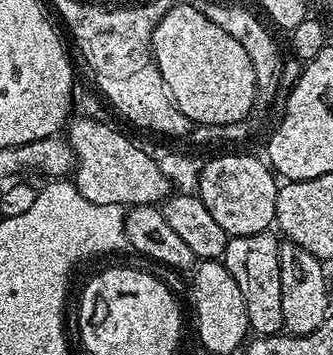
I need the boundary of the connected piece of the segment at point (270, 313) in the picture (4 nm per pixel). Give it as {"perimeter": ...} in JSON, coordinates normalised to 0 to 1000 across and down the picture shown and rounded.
{"perimeter":[[[811,648],[781,659],[697,665],[682,673],[679,701],[664,727],[664,741],[676,744],[685,772],[709,783],[709,806],[721,806],[733,873],[751,910],[748,932],[763,946],[829,946],[853,924],[853,870],[841,851],[838,696],[838,668]]]}

